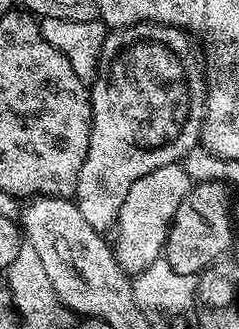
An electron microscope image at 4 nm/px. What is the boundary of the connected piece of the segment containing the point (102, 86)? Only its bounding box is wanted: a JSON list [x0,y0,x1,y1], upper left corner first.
[74,23,205,233]

